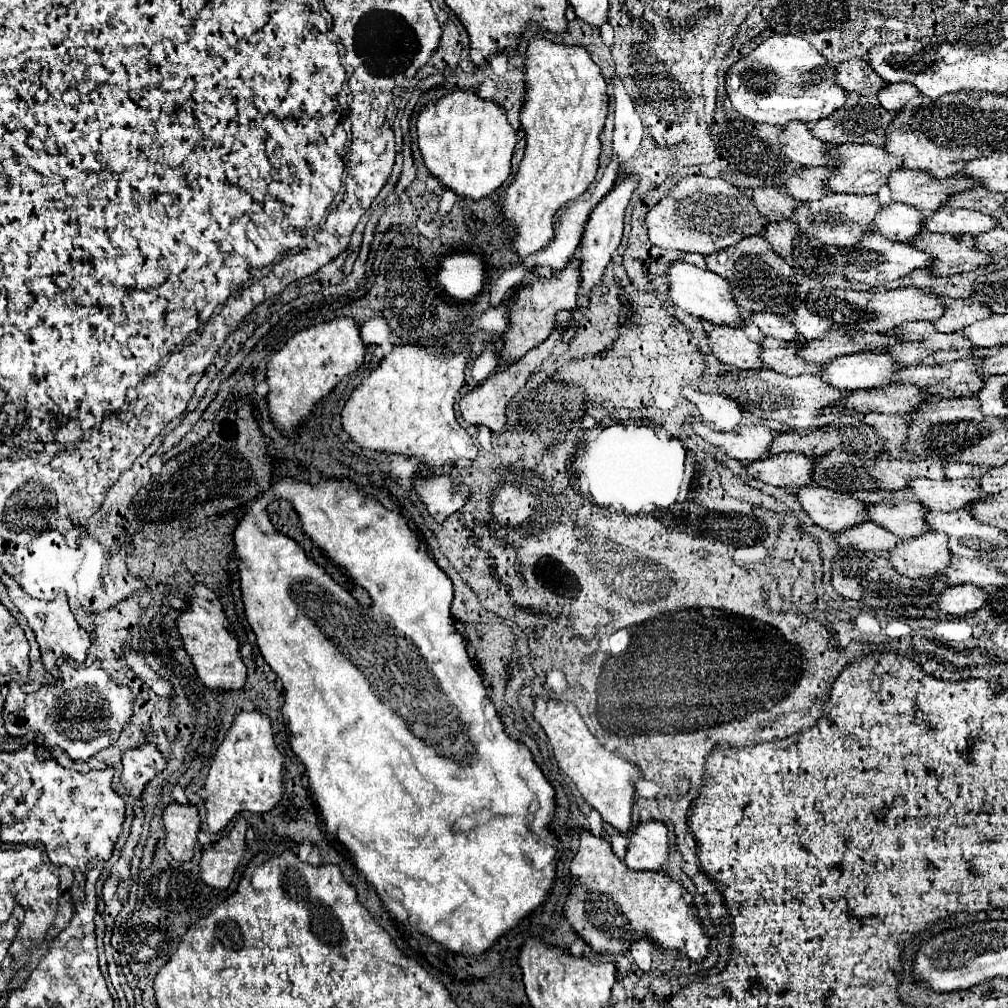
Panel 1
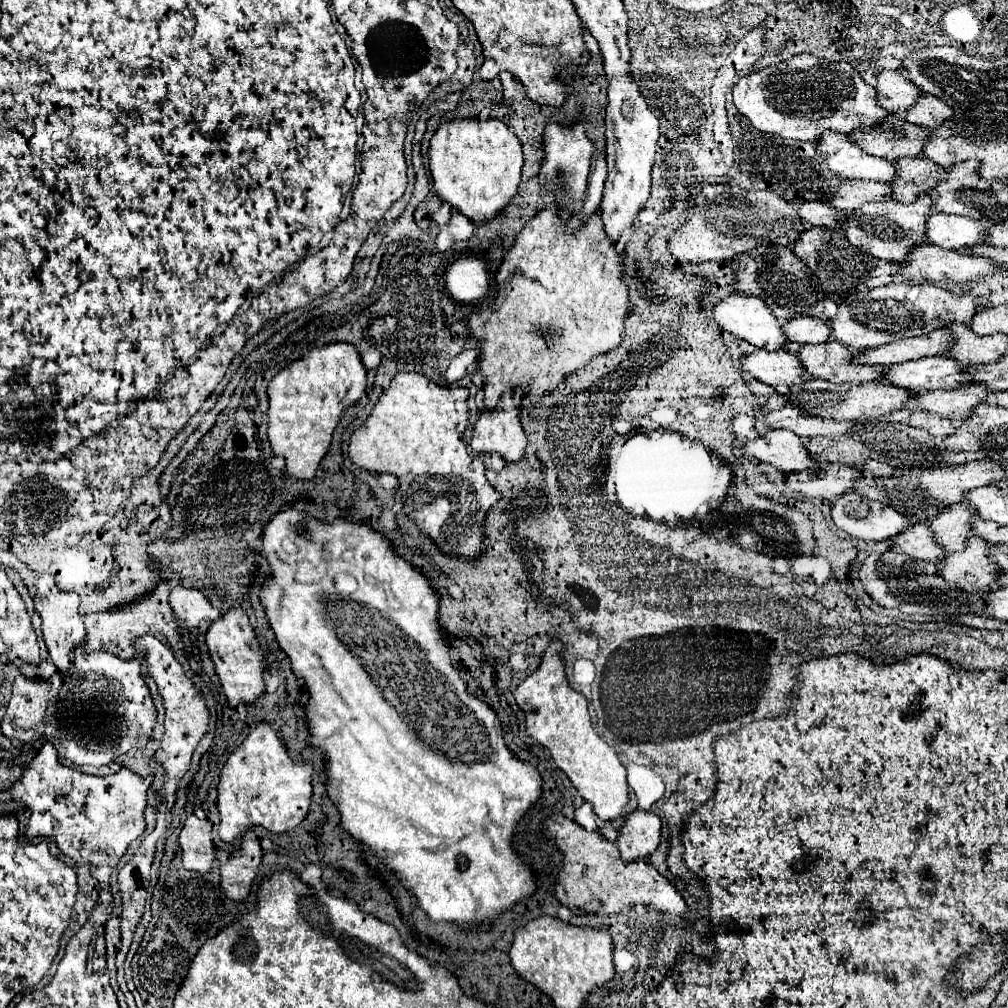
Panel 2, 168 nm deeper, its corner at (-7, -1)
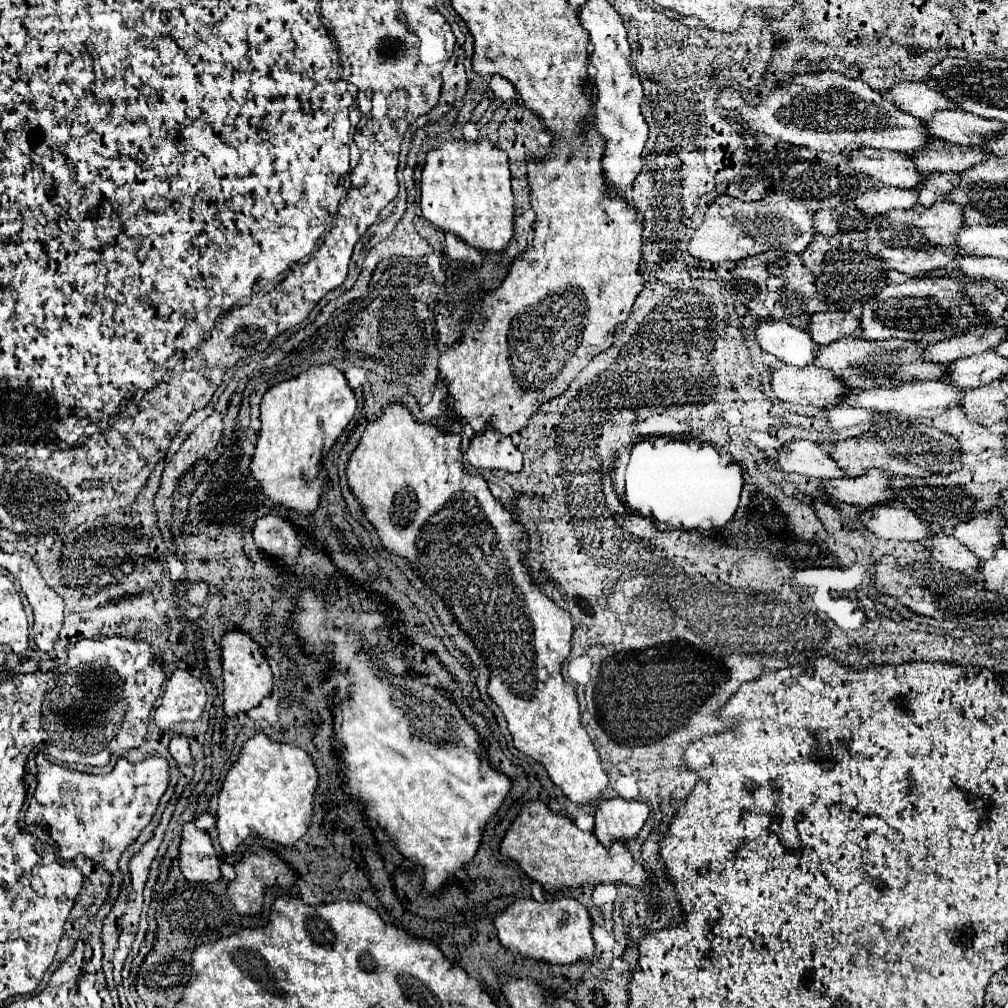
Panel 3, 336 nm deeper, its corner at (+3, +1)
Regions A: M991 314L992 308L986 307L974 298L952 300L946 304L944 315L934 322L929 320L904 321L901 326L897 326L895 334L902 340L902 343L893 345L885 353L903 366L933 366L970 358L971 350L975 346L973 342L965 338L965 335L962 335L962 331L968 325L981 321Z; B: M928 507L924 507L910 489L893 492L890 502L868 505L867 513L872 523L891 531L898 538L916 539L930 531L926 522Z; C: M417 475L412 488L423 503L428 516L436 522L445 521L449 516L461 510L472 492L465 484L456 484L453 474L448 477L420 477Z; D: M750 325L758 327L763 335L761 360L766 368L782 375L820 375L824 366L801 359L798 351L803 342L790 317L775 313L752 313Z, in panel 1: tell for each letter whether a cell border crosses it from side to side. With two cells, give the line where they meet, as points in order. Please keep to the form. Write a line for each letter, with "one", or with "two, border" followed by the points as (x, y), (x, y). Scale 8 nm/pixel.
A: two, border (934, 322), (934, 326), (943, 332), (961, 332)
B: one
C: one
D: two, border (765, 337), (772, 336), (789, 341), (798, 340)

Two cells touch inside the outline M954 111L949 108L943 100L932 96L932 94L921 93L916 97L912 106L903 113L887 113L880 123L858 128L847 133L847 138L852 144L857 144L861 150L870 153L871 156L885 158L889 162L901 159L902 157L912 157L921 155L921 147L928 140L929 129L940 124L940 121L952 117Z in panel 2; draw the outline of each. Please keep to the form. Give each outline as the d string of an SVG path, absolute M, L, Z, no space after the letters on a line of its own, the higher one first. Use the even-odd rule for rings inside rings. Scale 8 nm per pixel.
M921 93L921 96L916 97L914 104L903 112L903 115L908 122L931 129L940 124L940 121L952 117L953 113L953 109L949 108L940 98L932 94Z
M887 113L880 123L852 130L847 138L871 156L894 163L902 157L920 156L928 132L929 129L908 122L903 113Z

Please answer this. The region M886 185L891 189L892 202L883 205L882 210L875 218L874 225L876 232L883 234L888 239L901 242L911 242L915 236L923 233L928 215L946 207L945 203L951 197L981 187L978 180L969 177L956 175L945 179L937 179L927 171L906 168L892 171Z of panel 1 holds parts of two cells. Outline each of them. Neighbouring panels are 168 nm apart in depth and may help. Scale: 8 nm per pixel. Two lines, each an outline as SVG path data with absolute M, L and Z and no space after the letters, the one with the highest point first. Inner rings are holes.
M901 168L889 174L888 183L892 202L915 207L928 216L946 207L947 201L957 194L980 188L980 182L956 175L937 179L927 171Z
M889 202L875 218L876 232L893 241L911 242L915 236L925 231L928 216L910 205Z

